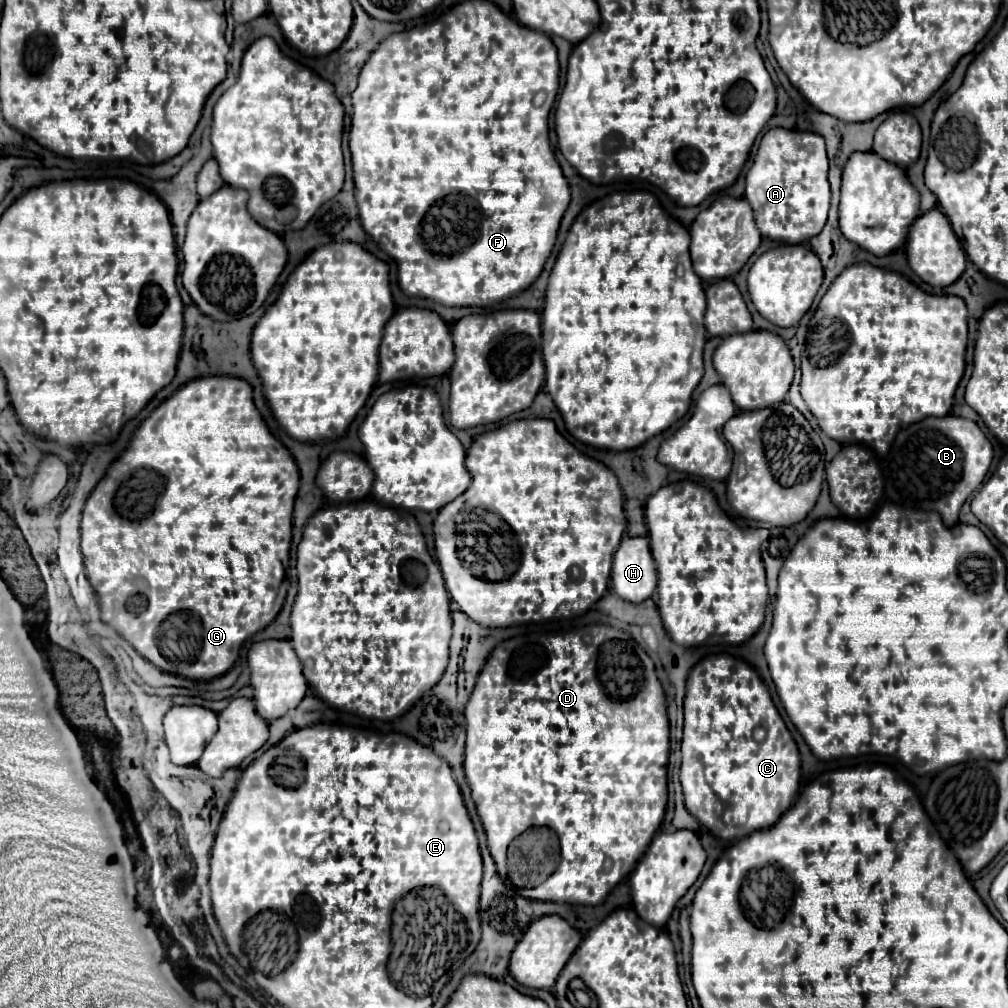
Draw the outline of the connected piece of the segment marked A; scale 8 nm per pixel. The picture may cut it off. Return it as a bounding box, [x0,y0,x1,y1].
[746,128,830,244]

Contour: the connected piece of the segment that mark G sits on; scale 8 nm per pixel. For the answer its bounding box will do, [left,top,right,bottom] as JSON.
[60,376,298,680]

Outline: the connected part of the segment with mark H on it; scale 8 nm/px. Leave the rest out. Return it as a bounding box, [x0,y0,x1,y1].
[612,536,656,604]

